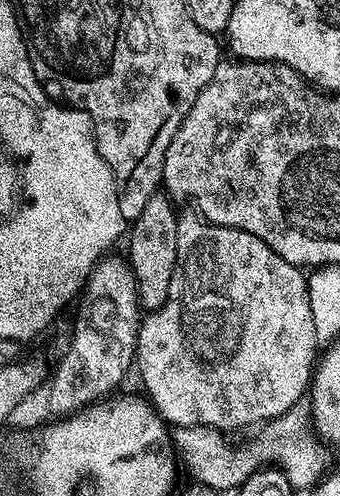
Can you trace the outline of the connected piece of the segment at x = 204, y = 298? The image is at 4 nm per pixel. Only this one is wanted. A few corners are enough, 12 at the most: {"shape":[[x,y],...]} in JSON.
{"shape":[[178,218],[168,299],[136,338],[176,429],[233,433],[301,402],[305,272]]}

